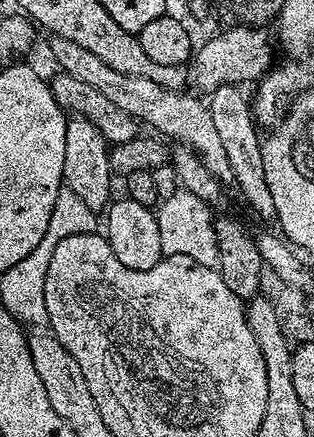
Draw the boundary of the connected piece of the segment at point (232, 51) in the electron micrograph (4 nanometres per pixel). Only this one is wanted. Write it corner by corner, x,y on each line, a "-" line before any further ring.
238,24
224,29
218,36
213,36
205,45
194,51
187,65
187,80
190,85
198,88
201,94
213,92
221,84
244,85
244,80
260,81
261,77
273,67
275,63
275,48
271,43
271,36
265,33
261,26

